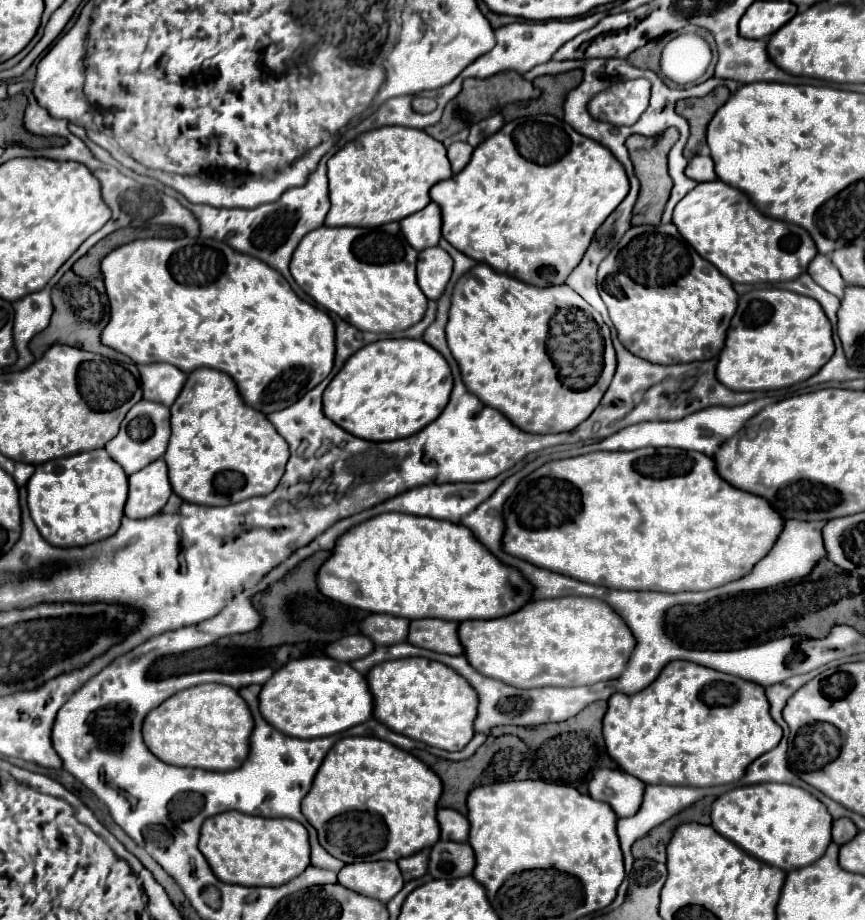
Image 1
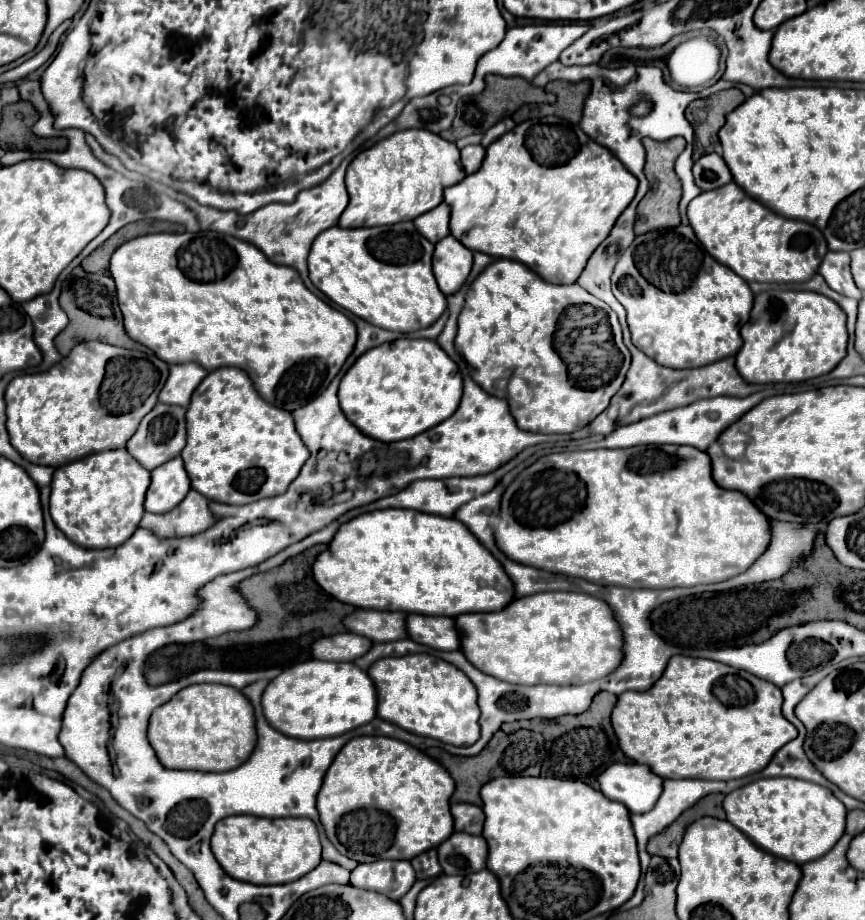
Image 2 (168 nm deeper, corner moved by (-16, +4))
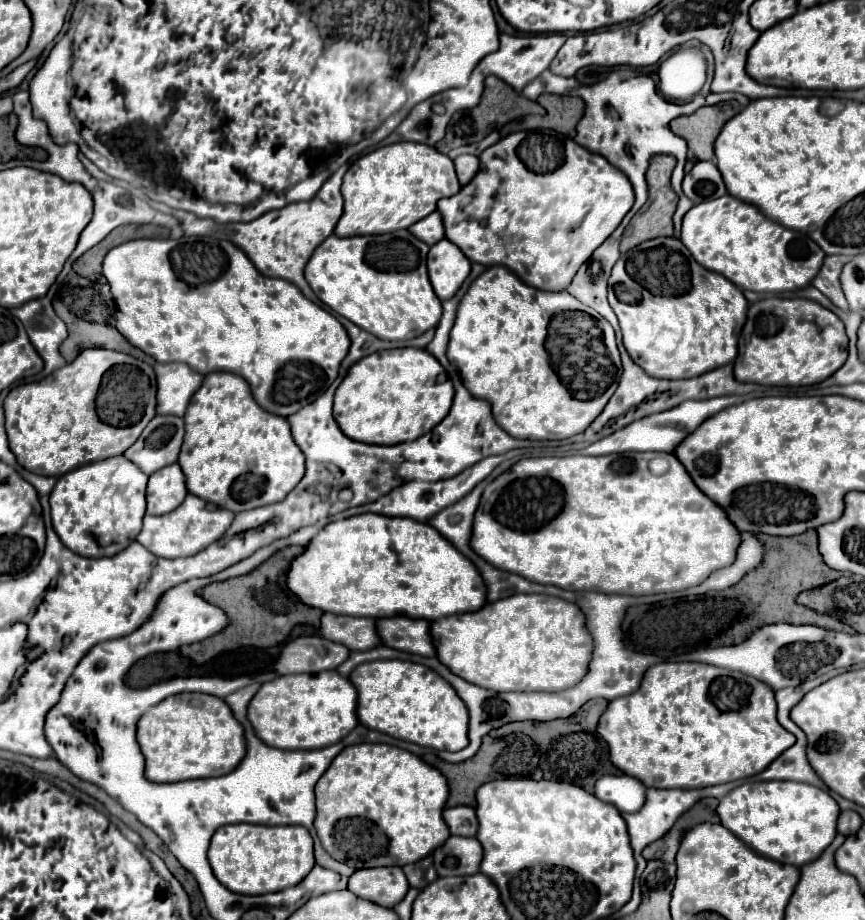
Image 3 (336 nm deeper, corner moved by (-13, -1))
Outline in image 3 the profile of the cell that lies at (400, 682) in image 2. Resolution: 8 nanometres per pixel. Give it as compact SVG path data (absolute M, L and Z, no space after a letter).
M375 660L357 666L349 680L359 694L357 718L363 726L435 750L457 752L469 744L467 708L455 690L433 670L405 660Z

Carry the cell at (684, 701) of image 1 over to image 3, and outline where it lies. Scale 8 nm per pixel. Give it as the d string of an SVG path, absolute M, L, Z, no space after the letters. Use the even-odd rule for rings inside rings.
M661 662L661 664L651 666L643 674L643 680L641 680L641 686L637 692L609 702L607 710L599 718L597 732L609 744L611 764L615 768L619 768L623 774L629 774L629 776L637 778L639 782L643 782L647 788L651 788L651 786L653 788L707 788L707 786L717 786L717 784L749 778L749 776L763 772L781 752L785 752L787 748L791 748L795 744L795 736L791 732L787 732L775 718L775 696L773 696L773 690L769 684L765 684L753 676L741 674L741 672L733 672L733 670L725 670L725 668L717 668L717 666L709 666L709 664L701 664L701 662ZM715 700L717 702L729 700L729 710L721 710L719 706L715 706Z

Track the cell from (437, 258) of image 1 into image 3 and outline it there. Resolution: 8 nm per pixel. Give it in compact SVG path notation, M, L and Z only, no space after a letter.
M443 238L431 246L427 268L429 282L439 300L449 300L469 276L471 262L465 258L465 254L461 254L461 250L457 250L457 246L453 246L453 242Z

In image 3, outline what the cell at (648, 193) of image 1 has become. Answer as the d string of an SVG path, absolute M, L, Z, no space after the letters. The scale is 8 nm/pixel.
M653 156L649 162L649 170L647 170L647 186L649 186L649 200L645 202L645 206L631 218L629 226L625 228L623 236L621 236L621 254L625 254L627 250L631 250L633 246L651 240L651 238L659 238L659 236L673 236L673 212L677 206L677 194L671 188L671 172L675 168L675 158L673 156Z

